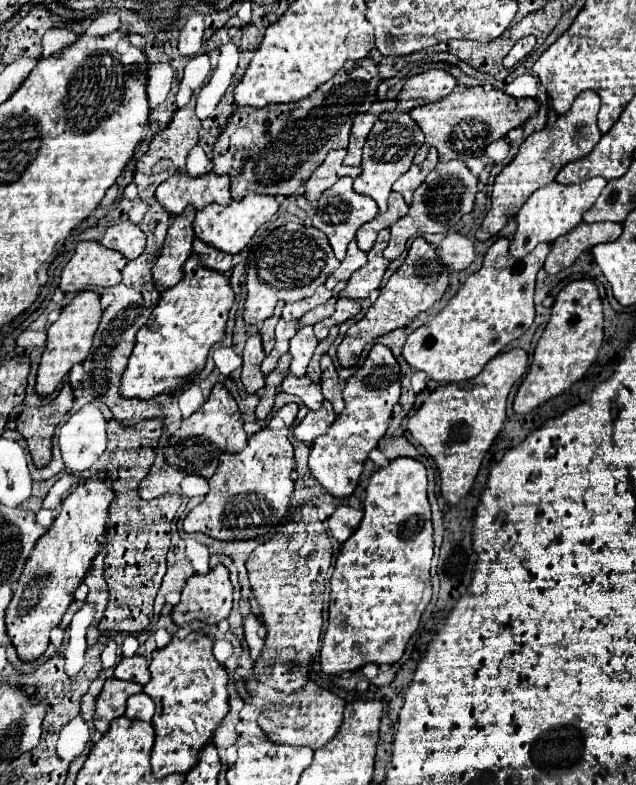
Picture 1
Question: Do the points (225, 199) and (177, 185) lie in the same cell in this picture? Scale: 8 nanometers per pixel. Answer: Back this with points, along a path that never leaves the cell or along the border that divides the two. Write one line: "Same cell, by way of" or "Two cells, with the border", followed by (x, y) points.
Same cell, by way of (213, 187), (209, 178), (187, 183)

